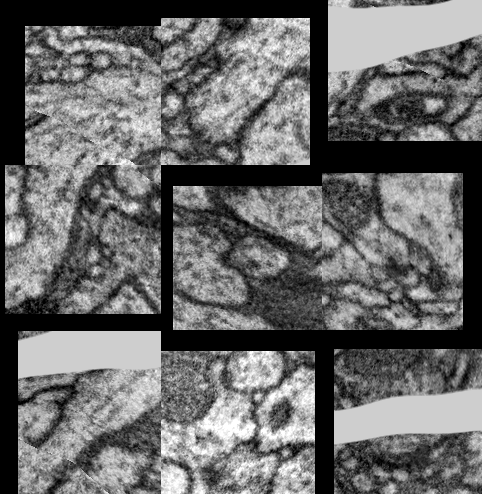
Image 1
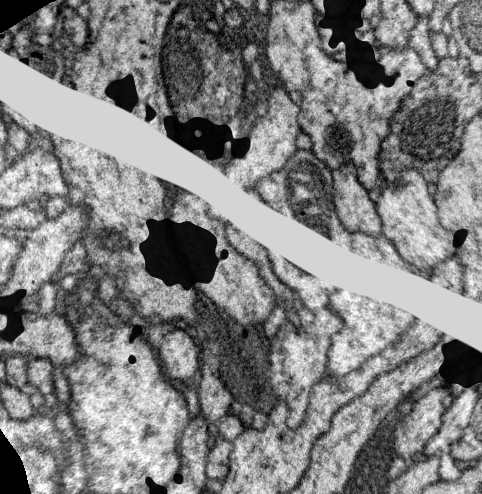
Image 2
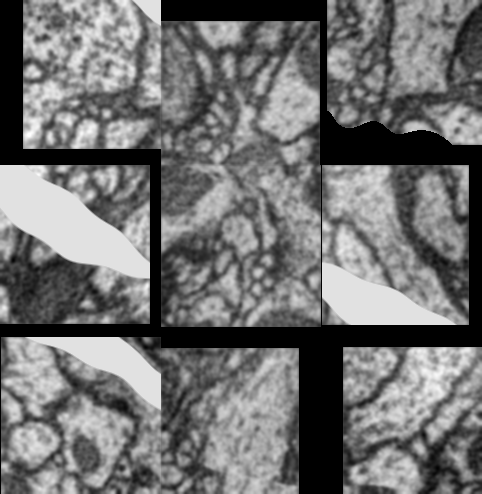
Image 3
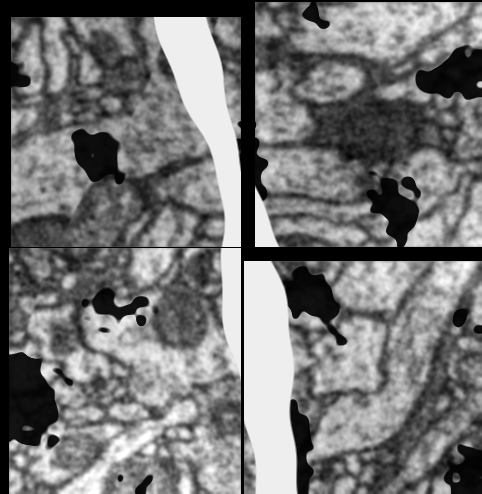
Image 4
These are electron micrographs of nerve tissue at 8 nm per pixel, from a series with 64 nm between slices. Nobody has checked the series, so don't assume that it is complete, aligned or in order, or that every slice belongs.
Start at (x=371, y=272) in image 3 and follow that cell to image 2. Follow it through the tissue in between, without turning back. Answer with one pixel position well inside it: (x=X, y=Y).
(x=376, y=314)

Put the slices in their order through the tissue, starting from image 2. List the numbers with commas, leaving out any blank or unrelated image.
2, 4, 1, 3

